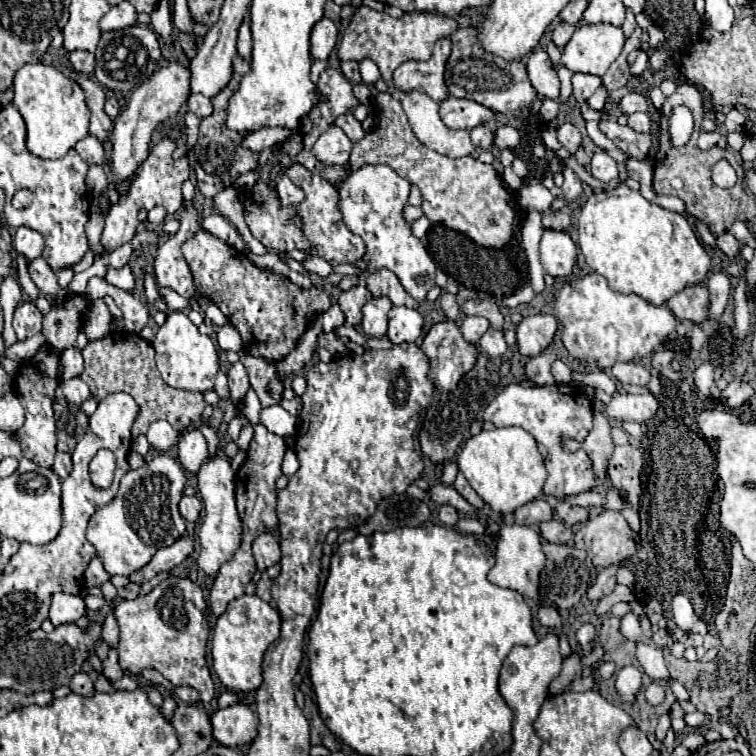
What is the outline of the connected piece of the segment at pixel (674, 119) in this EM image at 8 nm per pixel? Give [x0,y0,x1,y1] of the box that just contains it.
[671,106,693,146]

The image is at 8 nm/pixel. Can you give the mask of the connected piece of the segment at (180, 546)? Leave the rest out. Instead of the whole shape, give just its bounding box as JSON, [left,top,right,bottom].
[129,536,195,584]

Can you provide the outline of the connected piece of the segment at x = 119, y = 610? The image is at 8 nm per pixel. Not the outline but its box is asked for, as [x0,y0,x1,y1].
[115,578,215,704]

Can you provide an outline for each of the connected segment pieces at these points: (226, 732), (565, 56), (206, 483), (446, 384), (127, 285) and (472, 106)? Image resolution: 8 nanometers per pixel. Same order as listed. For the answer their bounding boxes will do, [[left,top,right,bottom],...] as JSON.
[[211,704,257,746],[561,24,625,76],[197,454,241,576],[421,320,477,392],[105,266,135,290],[439,98,495,130]]

